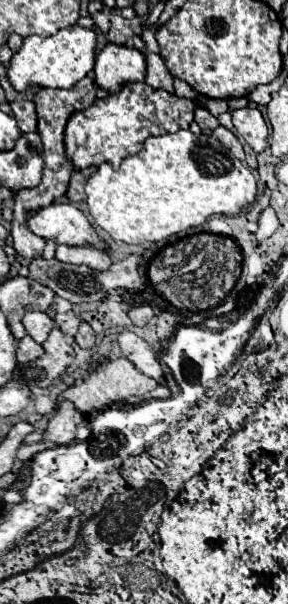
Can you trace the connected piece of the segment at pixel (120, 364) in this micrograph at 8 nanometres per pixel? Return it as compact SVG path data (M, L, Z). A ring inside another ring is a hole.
M111 358L111 360L103 360L99 364L99 368L91 374L91 378L85 382L83 388L67 388L61 394L61 400L71 400L81 414L89 414L89 412L109 406L113 402L123 402L129 396L139 396L139 394L151 392L155 386L157 386L157 382L151 380L149 376L143 376L127 358Z

